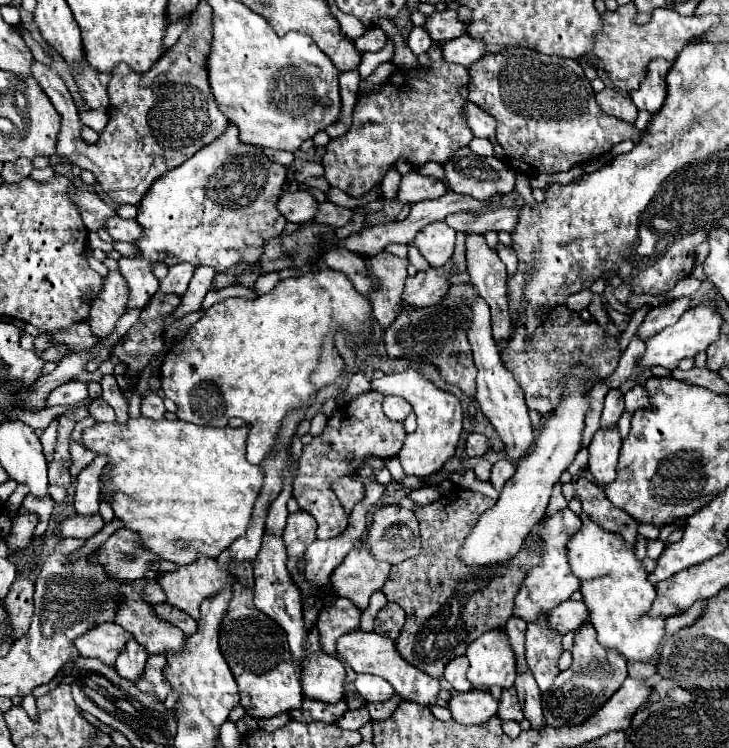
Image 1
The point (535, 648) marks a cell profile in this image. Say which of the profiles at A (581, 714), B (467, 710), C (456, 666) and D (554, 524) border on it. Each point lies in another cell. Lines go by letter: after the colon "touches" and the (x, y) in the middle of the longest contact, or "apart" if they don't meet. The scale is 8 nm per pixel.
A: touches (552, 683)
B: apart
C: apart
D: touches (537, 615)

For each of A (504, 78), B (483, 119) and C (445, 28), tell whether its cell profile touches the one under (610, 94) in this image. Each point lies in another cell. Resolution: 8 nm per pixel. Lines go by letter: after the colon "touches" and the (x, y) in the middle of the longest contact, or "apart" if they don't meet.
A: touches (609, 113)
B: apart
C: apart

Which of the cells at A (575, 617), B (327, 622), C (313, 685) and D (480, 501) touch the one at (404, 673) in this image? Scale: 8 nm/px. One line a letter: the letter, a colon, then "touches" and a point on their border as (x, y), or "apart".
A: apart
B: touches (341, 636)
C: touches (341, 659)
D: touches (414, 664)

